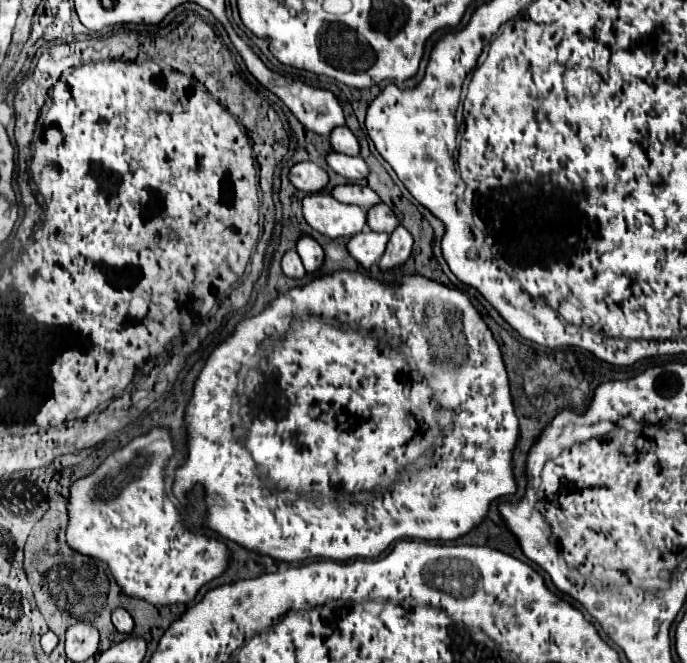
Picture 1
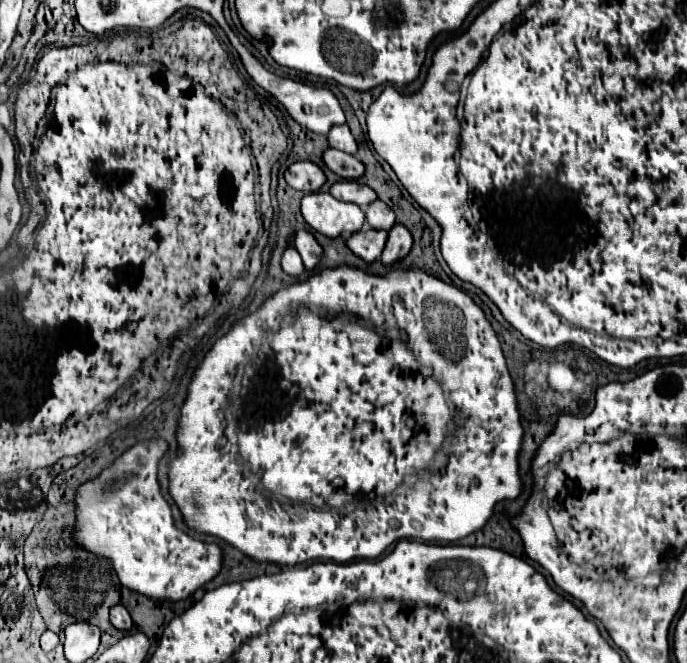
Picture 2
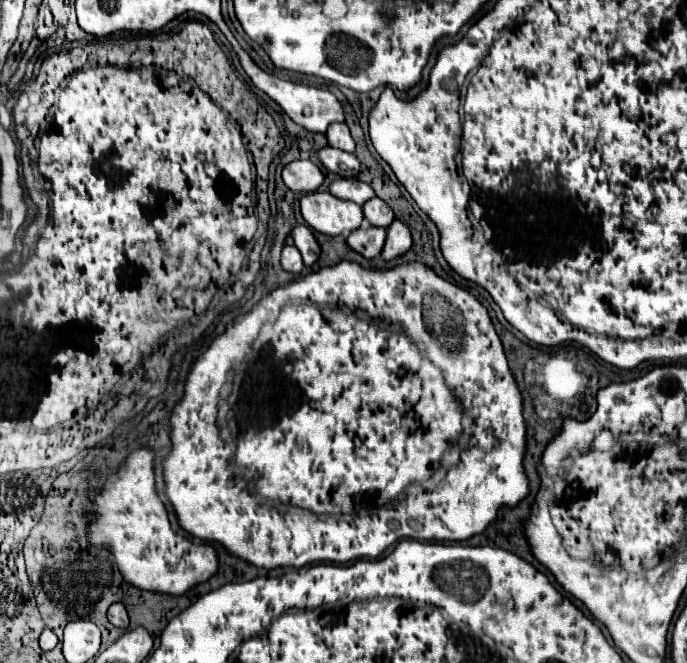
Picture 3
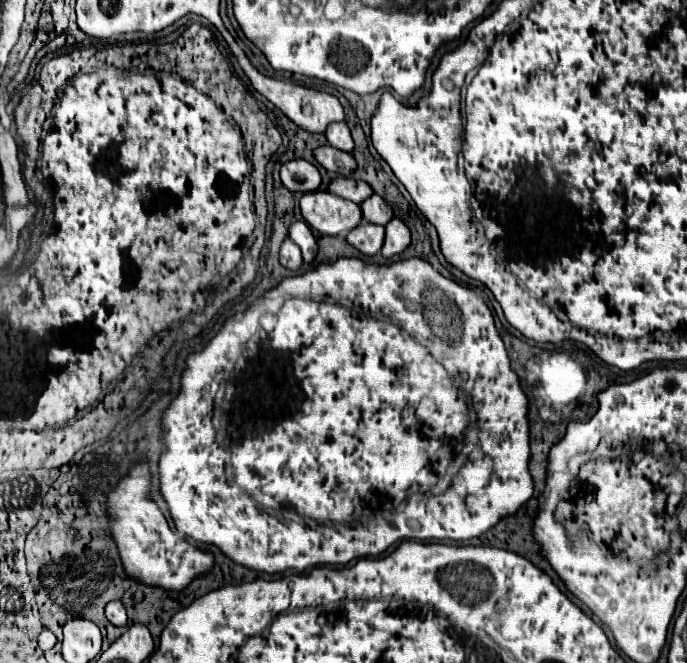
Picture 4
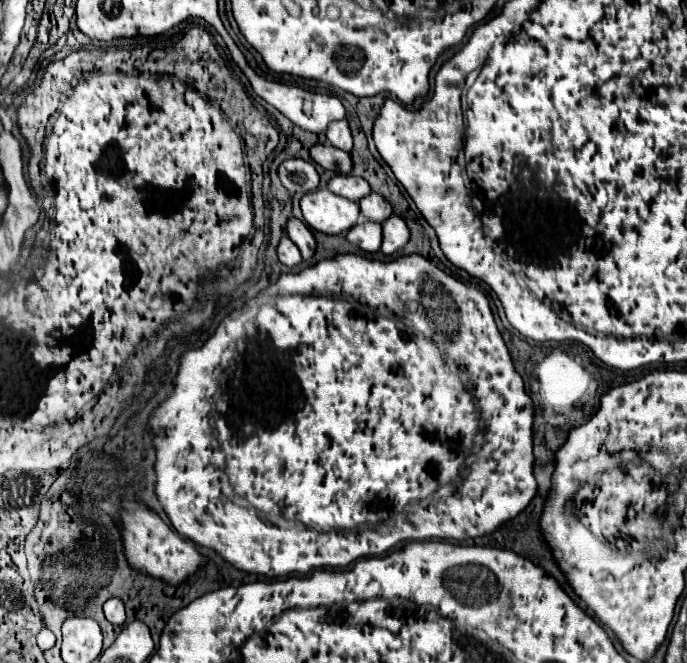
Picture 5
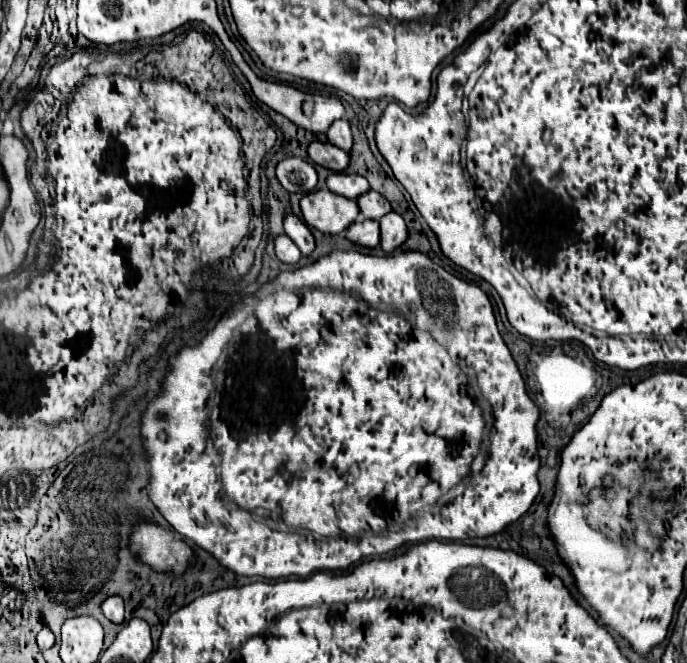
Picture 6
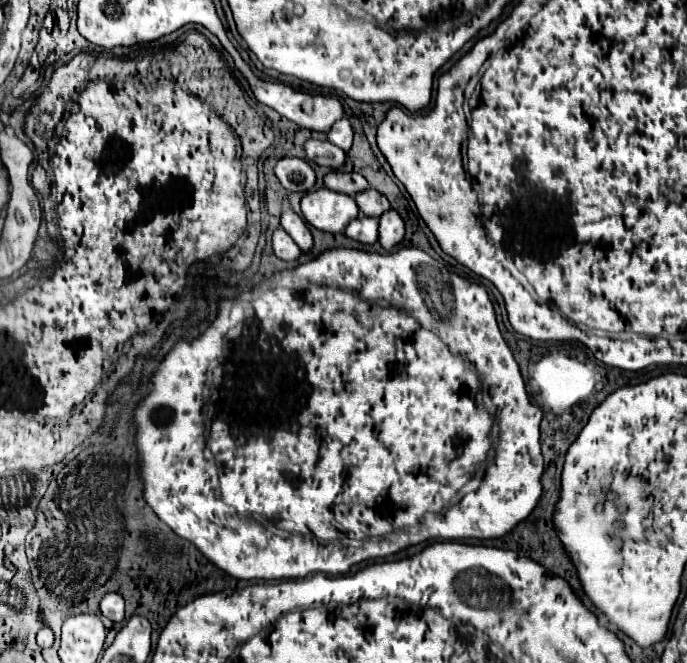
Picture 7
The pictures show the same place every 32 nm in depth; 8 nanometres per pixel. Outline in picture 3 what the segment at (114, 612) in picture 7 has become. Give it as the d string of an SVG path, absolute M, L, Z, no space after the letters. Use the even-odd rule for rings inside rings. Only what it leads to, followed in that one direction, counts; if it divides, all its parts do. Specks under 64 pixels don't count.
M116 602L116 604L112 604L112 606L108 608L108 620L110 620L114 626L118 626L118 628L128 628L128 626L130 626L128 612L126 612L124 604L120 604L120 602Z

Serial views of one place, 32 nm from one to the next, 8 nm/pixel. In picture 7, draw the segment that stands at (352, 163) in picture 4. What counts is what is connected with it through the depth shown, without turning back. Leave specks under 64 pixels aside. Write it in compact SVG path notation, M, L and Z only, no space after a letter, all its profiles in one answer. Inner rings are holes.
M308 140L306 146L306 158L318 166L326 166L326 168L332 168L332 170L338 170L344 166L344 160L346 160L346 154L336 148L334 144L330 142L320 142L320 140Z

